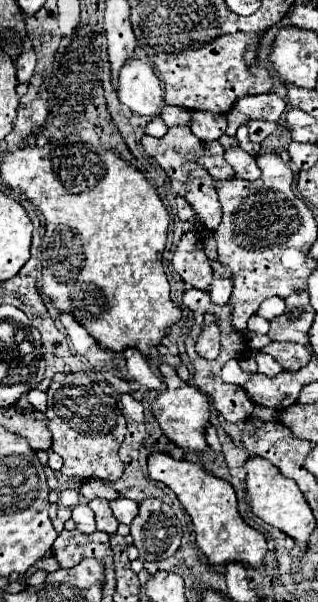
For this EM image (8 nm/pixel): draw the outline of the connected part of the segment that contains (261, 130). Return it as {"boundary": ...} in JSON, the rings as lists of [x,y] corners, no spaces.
{"boundary":[[[249,121],[249,139],[253,143],[261,143],[275,129],[277,129],[277,123],[271,123],[271,121]]]}

